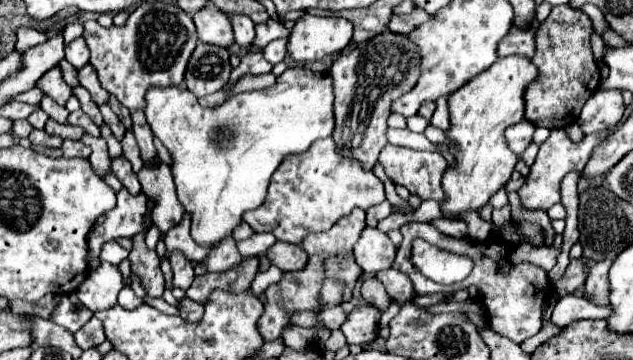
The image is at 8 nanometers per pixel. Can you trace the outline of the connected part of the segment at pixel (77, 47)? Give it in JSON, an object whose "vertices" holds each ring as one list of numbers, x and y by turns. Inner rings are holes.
{"vertices":[[75,38,71,44,67,44,65,46,65,60,71,62,77,70,87,66,89,64,89,48,87,48,85,40]]}

